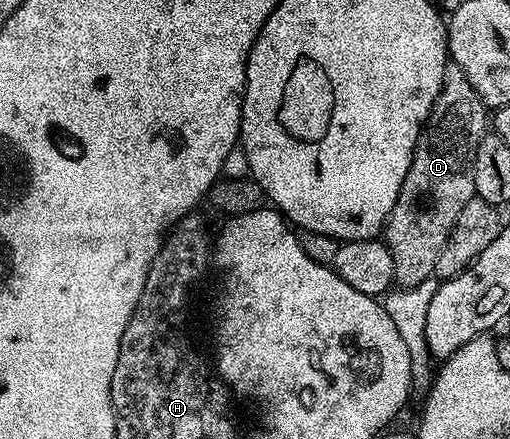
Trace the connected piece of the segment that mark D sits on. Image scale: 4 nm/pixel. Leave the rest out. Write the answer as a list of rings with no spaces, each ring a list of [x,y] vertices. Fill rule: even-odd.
[[[447,65],[444,84],[418,137],[412,164],[404,176],[398,202],[384,227],[384,241],[394,260],[394,281],[399,287],[415,286],[434,273],[436,256],[448,240],[464,204],[476,197],[474,165],[476,148],[488,133],[488,107],[468,84],[456,65]]]

